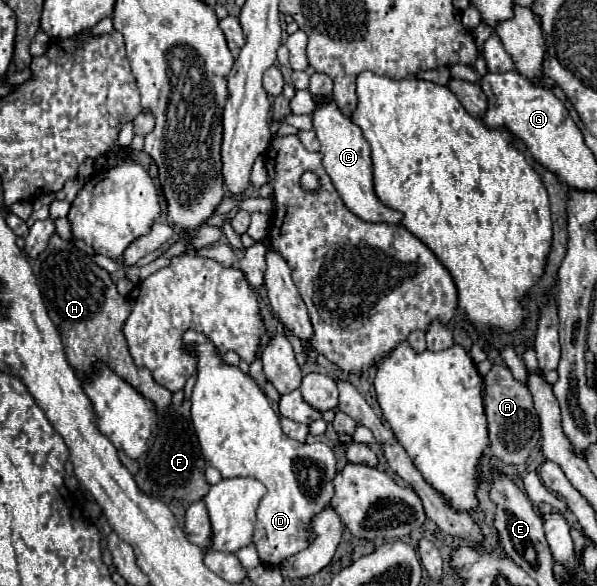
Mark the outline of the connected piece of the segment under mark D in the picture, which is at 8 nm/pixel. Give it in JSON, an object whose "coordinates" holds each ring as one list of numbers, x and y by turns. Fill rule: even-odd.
{"coordinates":[[187,331,185,343,197,345,197,383,193,387,191,395,191,419,193,427,201,445,201,451,205,455,205,461,215,467,223,479,233,477,253,477,259,479,267,487,267,495,261,499,257,507,257,523,255,523,255,547,259,551,259,557,267,565,281,565,287,557,303,551,311,545,313,533,309,531,309,525,317,513,321,513,333,497,333,479,337,475,337,461,333,455,333,449,325,443,299,443,295,439,289,439,281,425,279,415,271,409,269,399,265,393,257,387,257,383,251,379,251,375,245,375,239,367,225,365,221,355,215,351,213,343,207,341,201,333]]}

